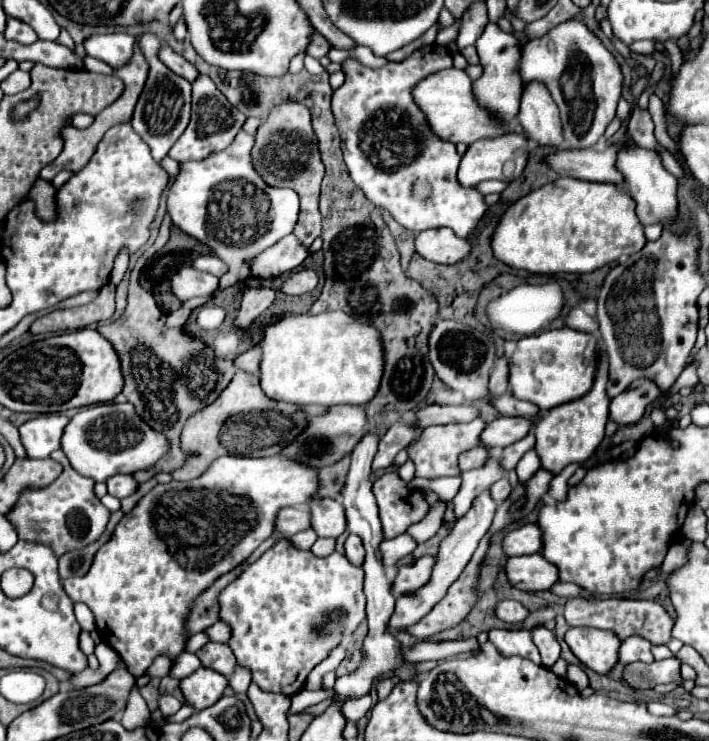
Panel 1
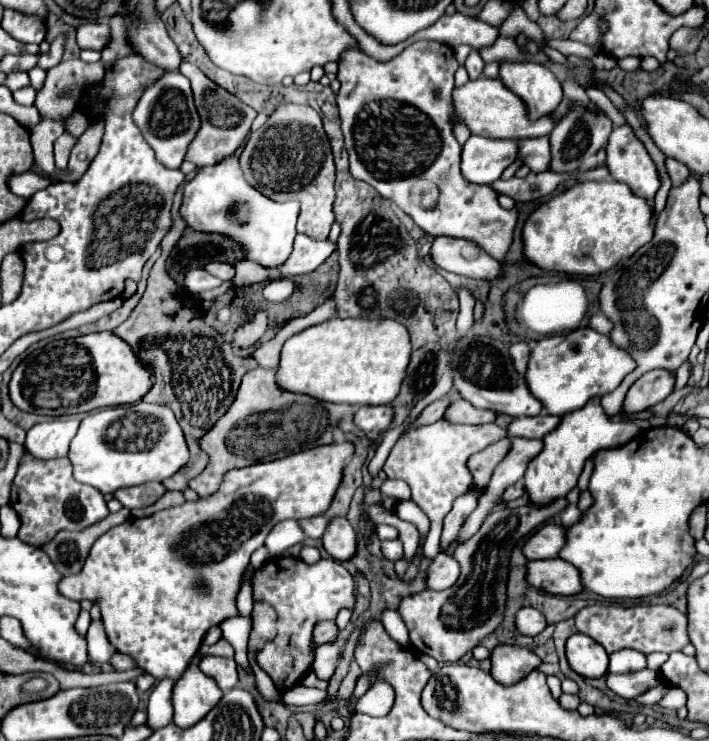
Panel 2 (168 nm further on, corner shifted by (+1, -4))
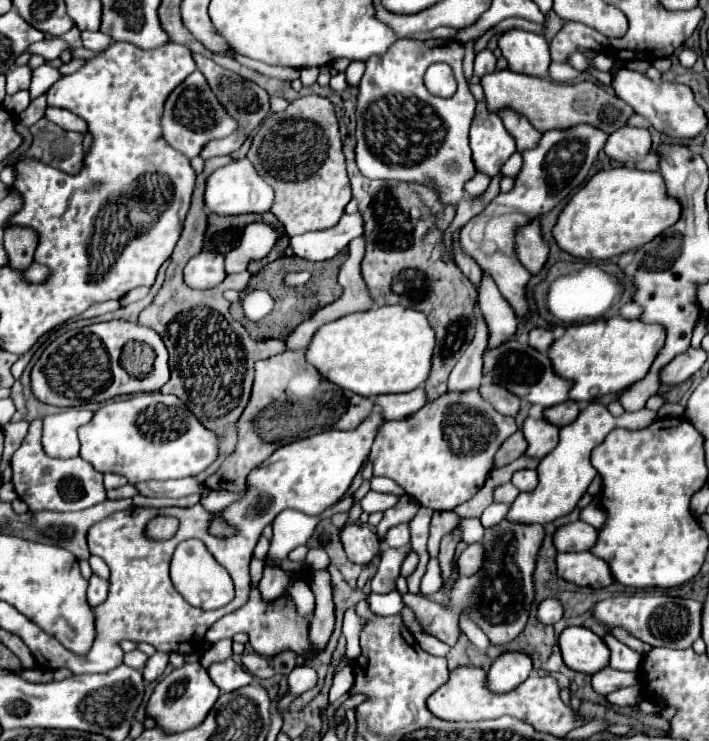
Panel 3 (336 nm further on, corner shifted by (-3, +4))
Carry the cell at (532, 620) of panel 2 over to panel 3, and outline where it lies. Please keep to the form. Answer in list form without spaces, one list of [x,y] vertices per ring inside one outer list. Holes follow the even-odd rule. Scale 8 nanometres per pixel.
[[[546,598],[544,602],[540,602],[536,618],[542,624],[556,624],[562,616],[564,616],[564,606],[556,598]]]

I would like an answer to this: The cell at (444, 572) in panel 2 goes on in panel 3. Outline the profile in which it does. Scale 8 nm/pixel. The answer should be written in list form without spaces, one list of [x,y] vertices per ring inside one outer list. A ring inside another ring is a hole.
[[[482,542],[470,544],[458,558],[458,572],[460,576],[470,576],[476,574],[482,568],[482,562],[486,560],[486,556],[482,554]]]

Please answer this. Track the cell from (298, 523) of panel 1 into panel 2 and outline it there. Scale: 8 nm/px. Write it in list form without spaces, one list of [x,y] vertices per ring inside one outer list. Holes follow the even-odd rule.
[[[314,516],[314,518],[304,518],[304,520],[298,520],[302,532],[308,536],[308,538],[320,538],[324,534],[324,528],[328,524],[328,516]]]

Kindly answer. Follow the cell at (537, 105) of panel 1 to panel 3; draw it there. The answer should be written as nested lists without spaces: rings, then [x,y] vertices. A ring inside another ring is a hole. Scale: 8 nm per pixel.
[[[512,28],[498,38],[498,48],[508,60],[510,70],[542,78],[548,76],[550,50],[542,34]]]

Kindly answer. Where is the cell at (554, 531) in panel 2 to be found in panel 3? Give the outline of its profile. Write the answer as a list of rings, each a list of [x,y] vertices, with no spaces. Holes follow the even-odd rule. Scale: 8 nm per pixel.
[[[572,522],[558,528],[554,534],[554,544],[558,552],[584,552],[590,550],[598,540],[598,530],[586,522]]]

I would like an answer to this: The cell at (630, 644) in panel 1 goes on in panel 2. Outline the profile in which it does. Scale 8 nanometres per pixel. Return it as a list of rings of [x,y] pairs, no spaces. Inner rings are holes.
[[[618,650],[610,654],[610,674],[626,674],[626,672],[636,672],[646,668],[646,654],[638,650]]]

